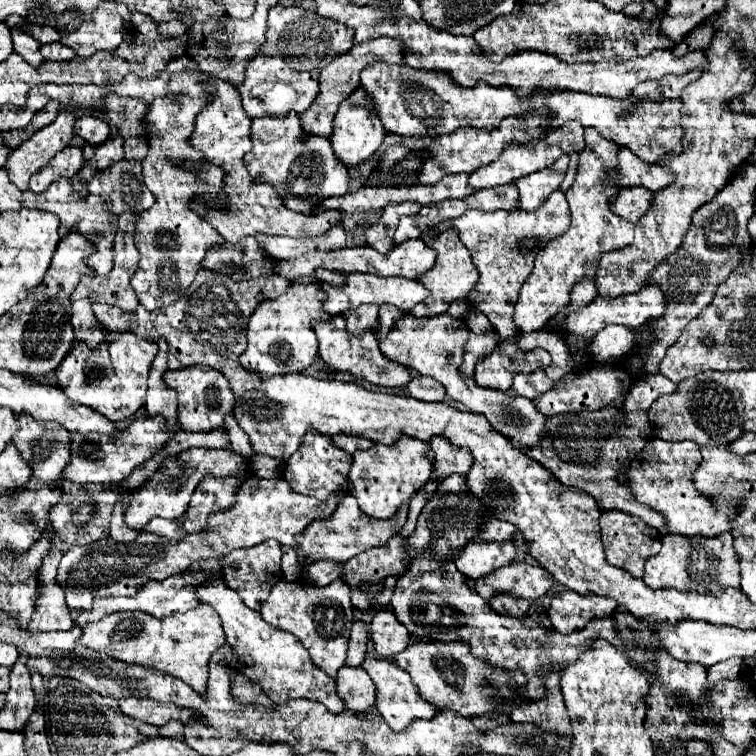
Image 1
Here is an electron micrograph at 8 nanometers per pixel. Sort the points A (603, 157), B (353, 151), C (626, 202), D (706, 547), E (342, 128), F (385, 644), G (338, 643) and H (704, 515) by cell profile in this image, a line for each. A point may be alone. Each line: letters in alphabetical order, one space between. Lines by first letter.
A
B E
C
D
F
G
H

